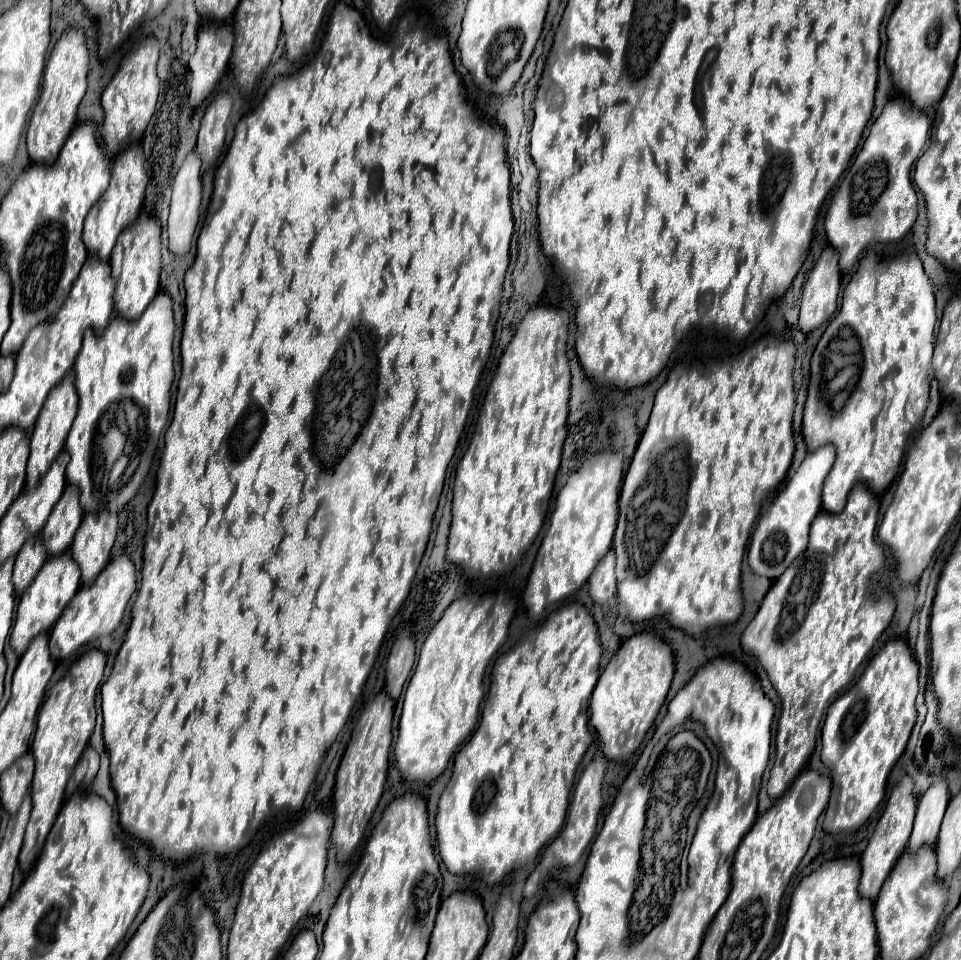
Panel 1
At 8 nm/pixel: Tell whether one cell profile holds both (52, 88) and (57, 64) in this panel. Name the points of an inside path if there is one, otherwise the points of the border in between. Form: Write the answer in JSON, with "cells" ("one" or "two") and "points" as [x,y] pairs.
{"cells":"one","points":[[49,76]]}

